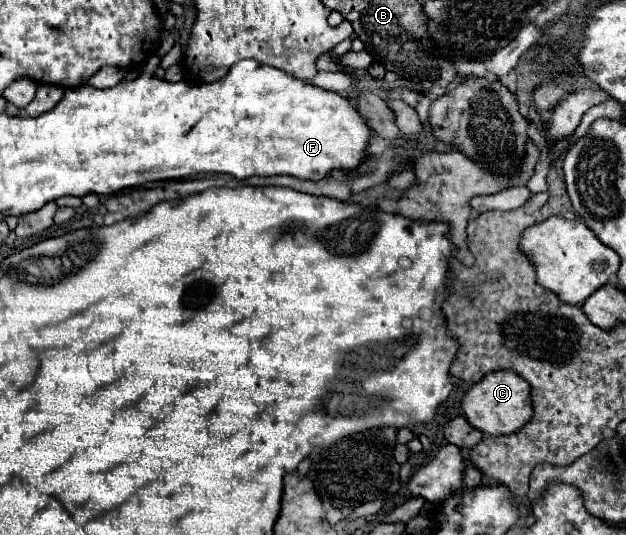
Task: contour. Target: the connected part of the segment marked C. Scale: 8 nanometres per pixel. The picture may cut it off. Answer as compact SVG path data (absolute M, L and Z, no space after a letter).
M510 369L494 371L484 375L462 399L462 411L472 427L486 435L508 435L518 431L518 427L526 425L532 415L532 399L530 385Z

